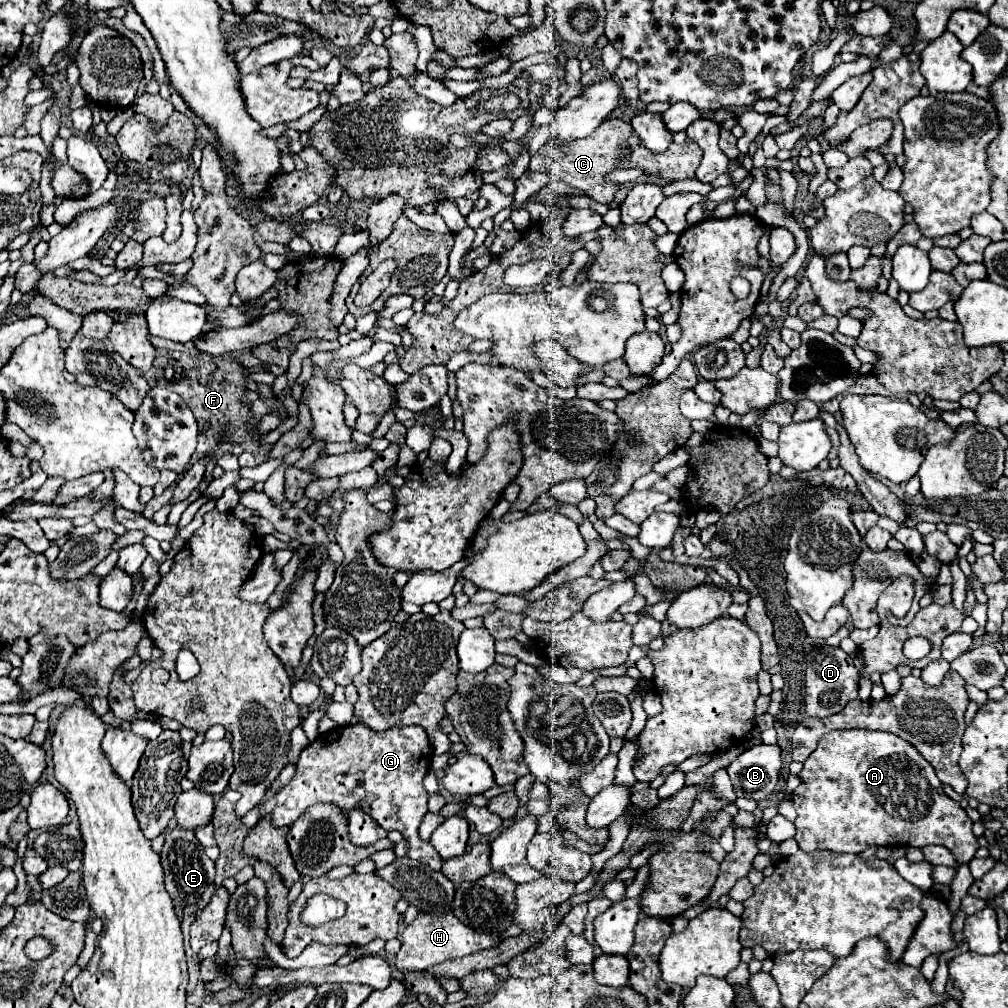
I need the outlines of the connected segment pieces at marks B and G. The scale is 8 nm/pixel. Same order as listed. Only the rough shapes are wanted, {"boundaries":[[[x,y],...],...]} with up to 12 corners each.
{"boundaries":[[[780,748],[744,750],[728,774],[736,796],[764,800],[778,784]],[[340,726],[308,744],[294,778],[260,806],[292,826],[312,804],[366,810],[418,836],[432,744],[420,726]]]}

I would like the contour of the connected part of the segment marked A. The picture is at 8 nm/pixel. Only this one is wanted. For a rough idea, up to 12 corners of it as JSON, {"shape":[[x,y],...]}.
{"shape":[[834,730],[794,790],[802,852],[948,848],[972,820],[890,732]]}

